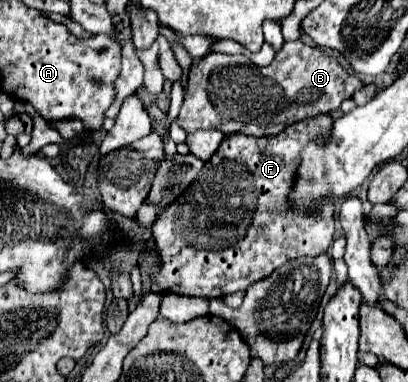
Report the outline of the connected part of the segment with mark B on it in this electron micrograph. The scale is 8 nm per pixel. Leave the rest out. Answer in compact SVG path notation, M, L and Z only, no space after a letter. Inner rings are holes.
M285 41L283 47L275 53L275 59L267 67L255 65L245 55L209 53L205 59L193 63L189 69L189 87L181 111L177 115L177 123L185 133L195 133L199 129L219 129L225 135L243 133L253 137L271 137L277 135L287 125L289 113L293 113L295 121L317 117L321 113L331 113L339 109L345 99L351 99L353 93L363 85L365 83L355 73L343 69L335 57L323 53L317 47L313 49L301 41Z

